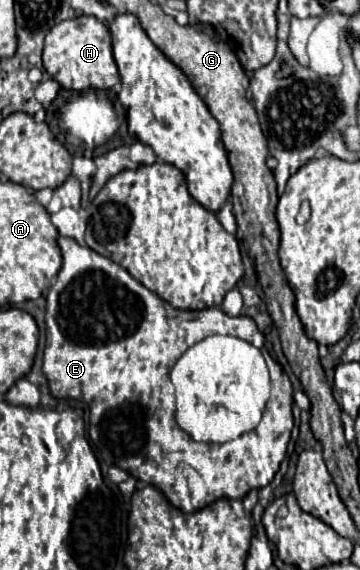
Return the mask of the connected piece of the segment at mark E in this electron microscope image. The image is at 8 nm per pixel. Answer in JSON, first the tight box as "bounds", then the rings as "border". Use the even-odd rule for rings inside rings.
{"bounds":[42,237,294,513],"border":[[[58,237],[58,245],[62,249],[64,263],[56,277],[56,283],[48,289],[46,295],[46,349],[42,371],[48,379],[54,397],[82,399],[90,405],[90,439],[100,459],[106,465],[118,465],[132,477],[158,487],[166,495],[166,499],[184,513],[198,511],[222,497],[242,499],[250,489],[266,487],[274,479],[282,459],[286,457],[290,431],[294,427],[294,399],[292,383],[278,365],[278,361],[274,361],[272,345],[258,331],[256,323],[244,315],[230,317],[218,307],[202,311],[174,309],[170,303],[160,299],[150,289],[146,289],[140,281],[136,281],[126,269],[122,269],[112,259],[88,247],[80,247],[76,245],[76,241],[68,237]],[[210,335],[240,337],[258,347],[266,357],[272,379],[272,393],[266,403],[260,425],[228,443],[198,443],[192,437],[188,437],[186,431],[180,429],[174,417],[174,385],[170,381],[170,369],[186,353],[188,347],[200,343]]]}

